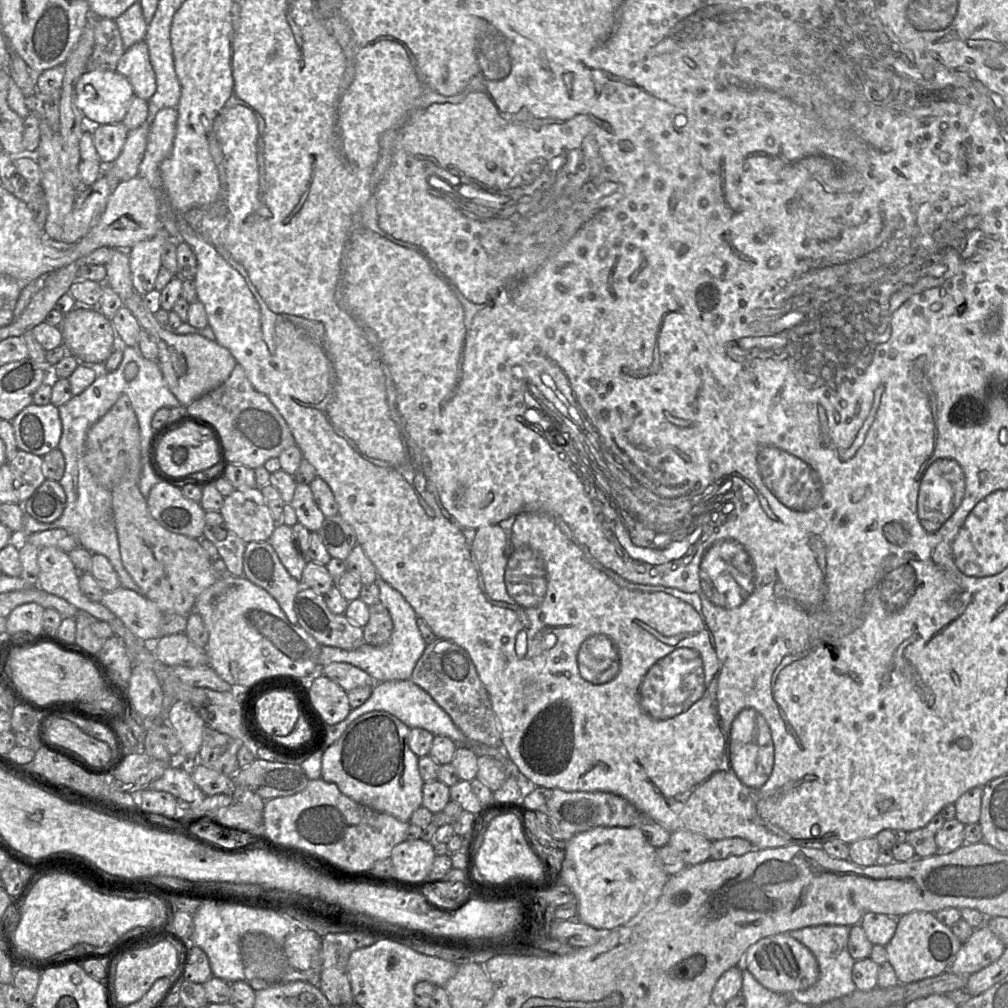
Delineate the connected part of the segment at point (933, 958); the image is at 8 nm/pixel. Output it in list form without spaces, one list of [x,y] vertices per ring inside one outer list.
[[[913,911],[899,917],[896,931],[886,945],[887,961],[894,968],[899,983],[909,984],[949,971],[961,945],[951,928],[939,922],[934,913]]]

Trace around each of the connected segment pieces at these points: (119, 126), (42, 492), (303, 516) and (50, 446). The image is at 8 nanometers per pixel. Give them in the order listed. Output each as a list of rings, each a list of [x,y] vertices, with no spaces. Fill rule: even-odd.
[[[122,123],[92,125],[93,143],[104,166],[119,156],[128,134]]]
[[[45,480],[23,503],[24,512],[41,523],[52,523],[63,513],[66,494],[59,482]]]
[[[298,483],[290,504],[296,512],[298,522],[310,532],[317,532],[321,528],[326,517],[317,506],[309,485]]]
[[[32,403],[20,411],[11,423],[20,451],[43,457],[58,448],[62,424],[55,405]]]

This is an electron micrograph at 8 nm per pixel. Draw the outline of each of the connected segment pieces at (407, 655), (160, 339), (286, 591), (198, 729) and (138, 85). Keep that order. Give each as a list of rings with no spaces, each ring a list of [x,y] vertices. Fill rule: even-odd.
[[[378,577],[375,583],[380,590],[380,602],[388,609],[393,621],[393,630],[388,642],[380,646],[364,643],[354,650],[322,645],[319,666],[332,662],[345,662],[363,669],[375,681],[410,679],[414,667],[427,645],[417,625],[417,614],[406,598],[385,580]]]
[[[137,292],[124,301],[136,317],[142,329],[149,333],[158,346],[158,364],[170,391],[182,406],[188,406],[197,398],[214,390],[223,384],[236,365],[236,360],[230,351],[216,341],[209,340],[198,334],[175,334],[163,328],[148,310],[143,296]]]
[[[269,541],[249,542],[246,544],[246,549],[244,551],[244,556],[243,556],[243,569],[244,569],[244,576],[255,585],[265,589],[278,602],[281,609],[288,617],[289,621],[292,624],[298,624],[298,618],[295,612],[295,597],[297,593],[302,589],[302,587],[307,587],[307,586],[303,586],[302,582],[296,580],[288,572],[288,570],[284,567],[284,565],[280,561],[276,551],[269,543]]]
[[[175,701],[166,710],[165,721],[173,728],[181,743],[181,758],[196,761],[206,726],[197,711],[188,703]]]
[[[140,41],[125,50],[116,71],[130,82],[134,96],[149,101],[156,91],[156,77],[146,42]]]

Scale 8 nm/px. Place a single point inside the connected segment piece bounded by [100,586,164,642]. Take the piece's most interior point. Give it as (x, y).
(142, 617)

